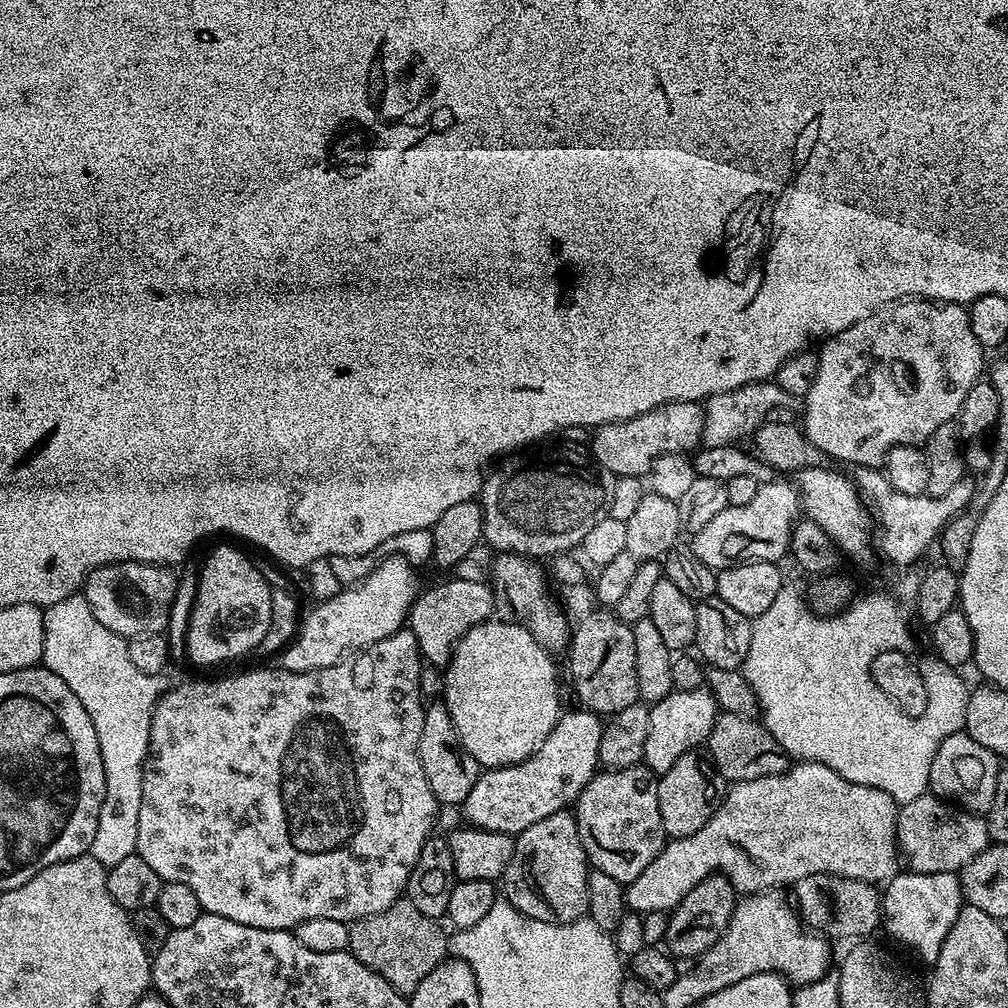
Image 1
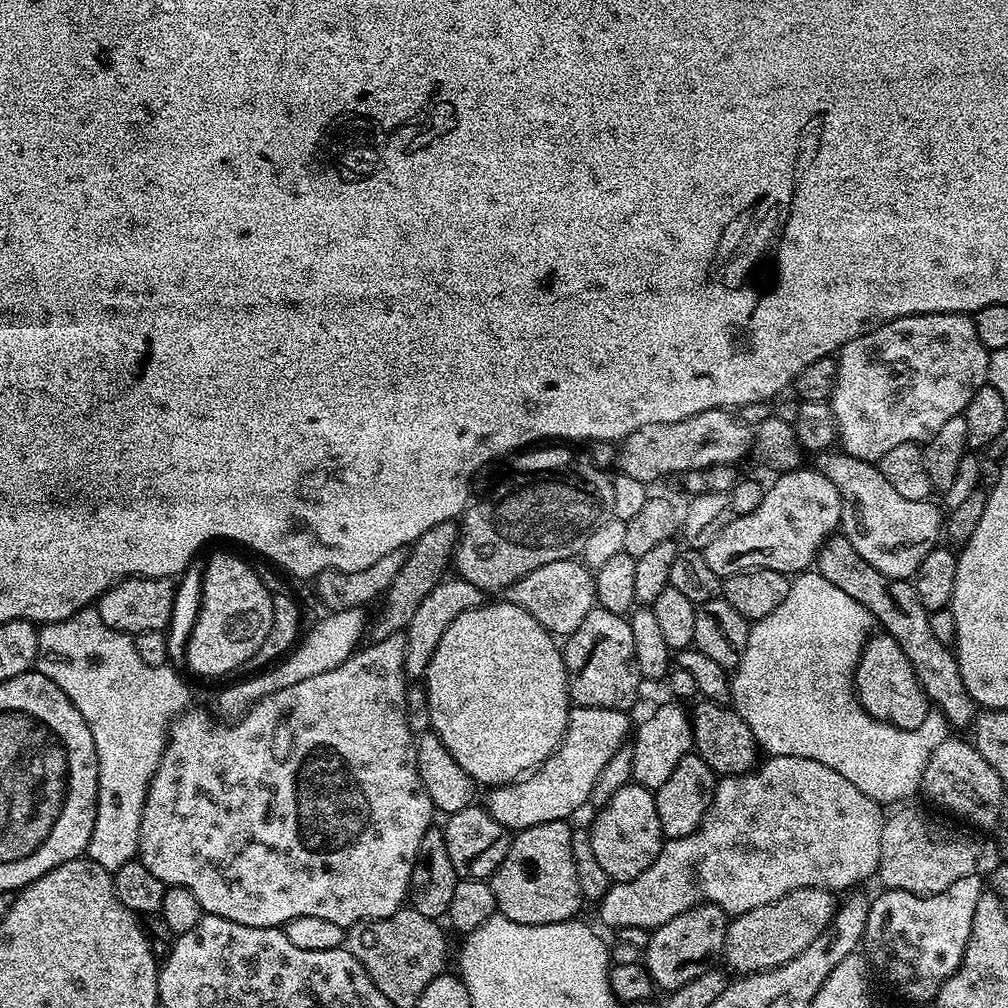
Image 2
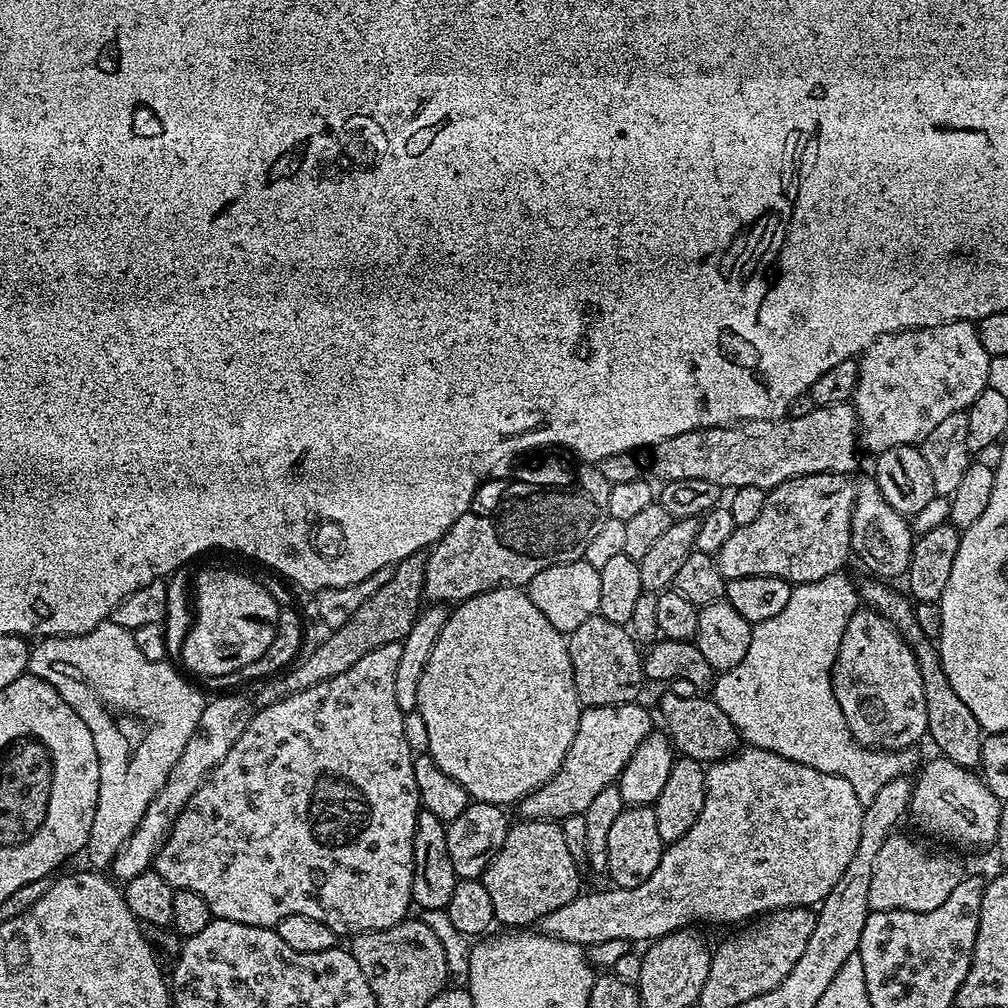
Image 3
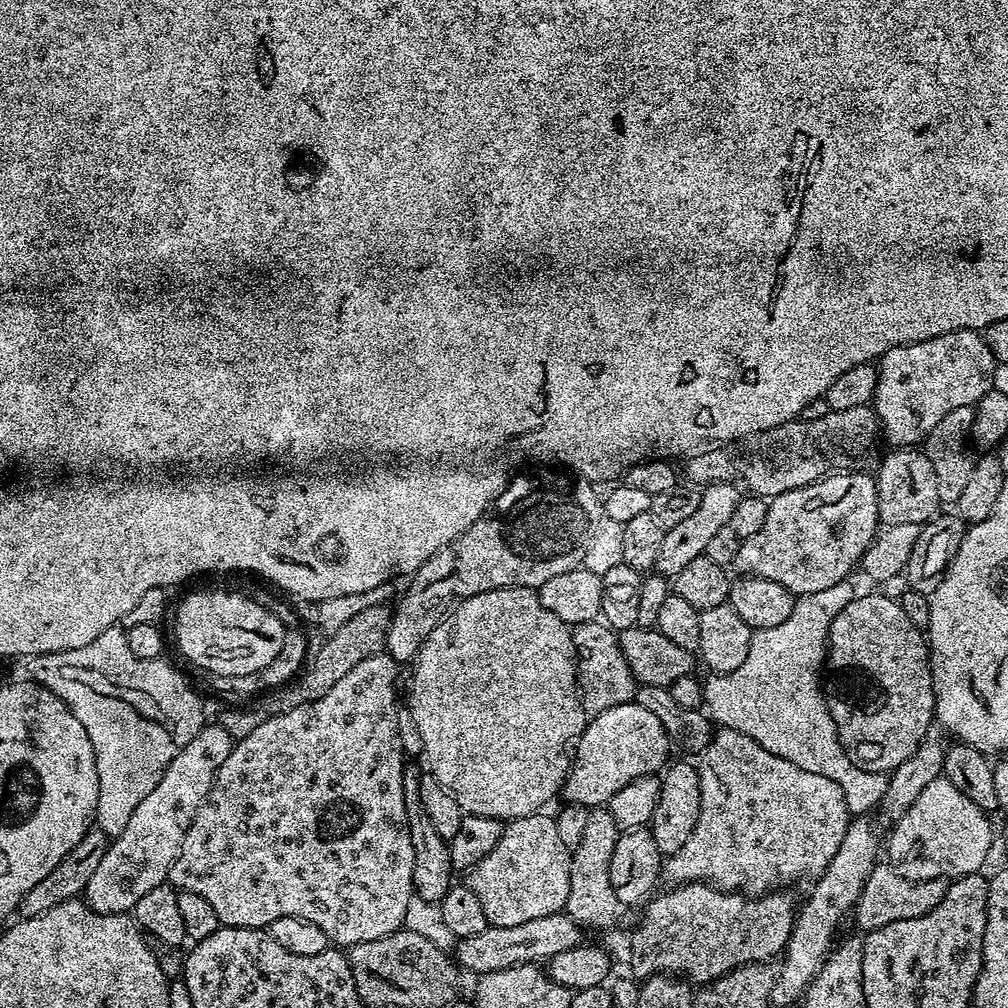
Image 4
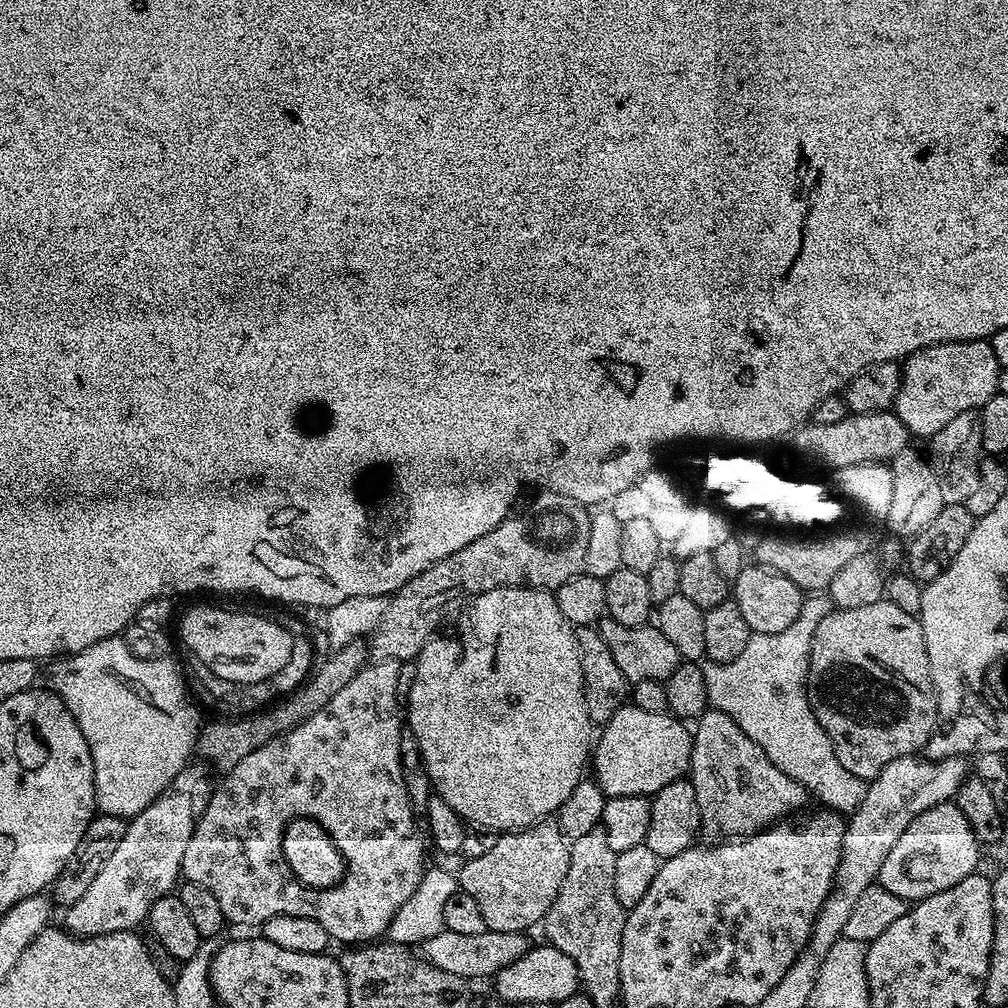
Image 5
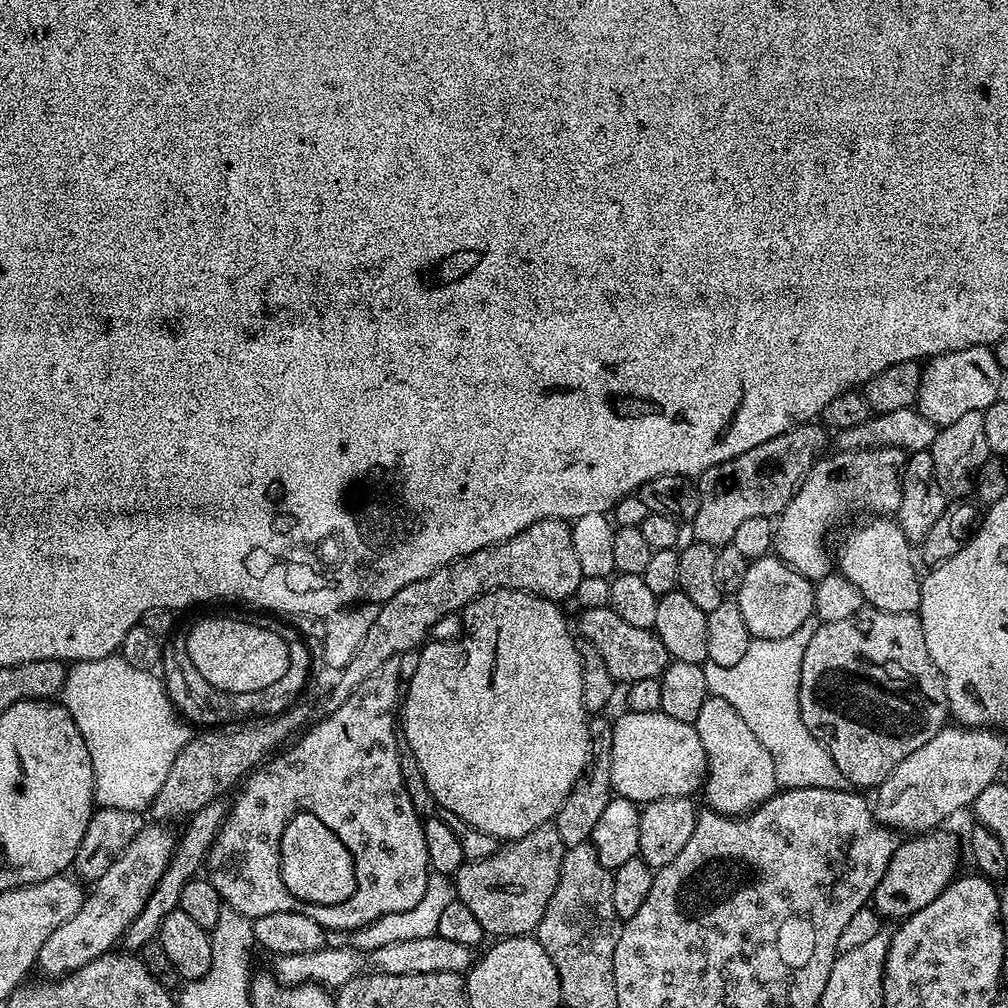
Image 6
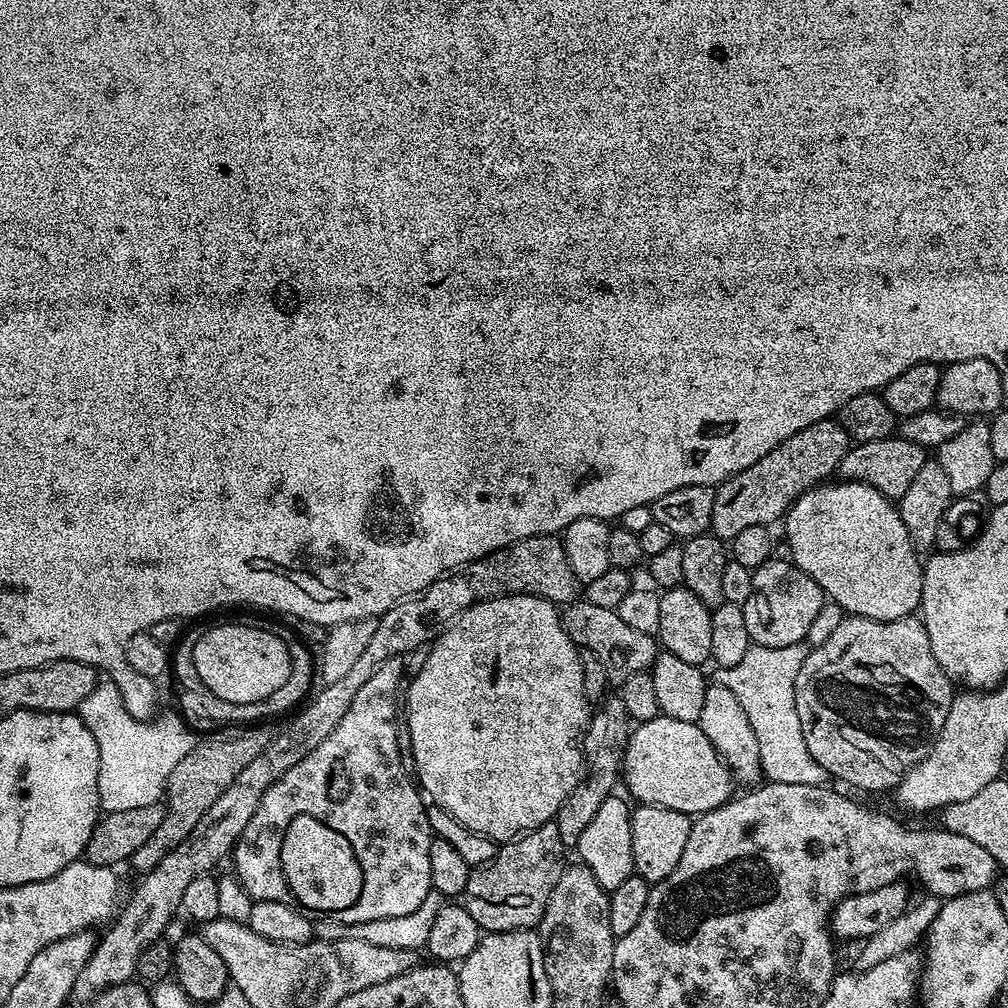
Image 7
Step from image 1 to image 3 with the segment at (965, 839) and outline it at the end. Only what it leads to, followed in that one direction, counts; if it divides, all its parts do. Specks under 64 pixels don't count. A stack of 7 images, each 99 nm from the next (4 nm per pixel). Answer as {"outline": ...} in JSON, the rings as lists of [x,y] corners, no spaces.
{"outline":[[[902,832],[892,833],[885,845],[878,850],[874,860],[874,873],[869,889],[870,910],[881,912],[902,909],[913,910],[914,913],[929,913],[949,900],[955,886],[964,880],[965,875],[989,881],[1006,870],[997,849],[981,852],[984,853],[968,857],[964,869],[958,861],[948,856],[928,854],[912,839],[902,835]]]}

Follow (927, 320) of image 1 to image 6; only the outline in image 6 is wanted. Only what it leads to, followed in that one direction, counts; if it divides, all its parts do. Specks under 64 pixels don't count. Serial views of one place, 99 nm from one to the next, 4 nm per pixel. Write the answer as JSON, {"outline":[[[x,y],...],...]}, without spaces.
{"outline":[[[970,346],[966,350],[943,352],[923,365],[924,373],[915,407],[930,422],[943,426],[962,418],[962,414],[983,412],[995,400],[1001,399],[1000,375],[1002,369],[995,351],[988,346]]]}

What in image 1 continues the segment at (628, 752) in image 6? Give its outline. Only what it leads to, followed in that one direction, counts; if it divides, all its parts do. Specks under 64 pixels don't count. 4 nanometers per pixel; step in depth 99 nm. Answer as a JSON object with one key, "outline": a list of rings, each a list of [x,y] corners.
{"outline":[[[579,710],[580,712],[565,711],[560,721],[550,730],[546,742],[530,758],[505,768],[490,768],[481,771],[478,782],[474,782],[474,790],[465,798],[462,811],[469,825],[482,830],[498,830],[506,835],[515,837],[526,826],[534,826],[534,822],[542,822],[542,818],[550,818],[550,814],[563,812],[569,806],[575,805],[582,790],[598,771],[600,764],[600,743],[604,733],[601,717],[595,712]]]}

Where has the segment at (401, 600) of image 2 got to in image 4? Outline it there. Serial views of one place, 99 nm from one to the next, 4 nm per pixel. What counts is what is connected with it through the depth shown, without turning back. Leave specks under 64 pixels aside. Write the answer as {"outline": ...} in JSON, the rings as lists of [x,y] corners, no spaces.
{"outline":[[[381,602],[370,606],[370,610],[361,610],[354,614],[350,622],[345,622],[339,630],[334,630],[325,640],[324,645],[311,657],[310,663],[291,682],[272,688],[248,701],[243,706],[228,706],[224,713],[218,716],[218,722],[231,734],[233,738],[239,738],[250,734],[250,730],[258,730],[262,722],[266,722],[270,717],[282,714],[286,710],[294,710],[294,706],[299,704],[309,704],[312,700],[322,698],[338,678],[343,678],[358,662],[370,658],[374,654],[385,651],[388,642],[388,627],[392,621],[393,609],[387,608],[387,603]]]}

